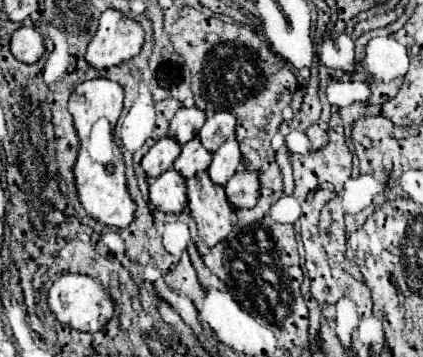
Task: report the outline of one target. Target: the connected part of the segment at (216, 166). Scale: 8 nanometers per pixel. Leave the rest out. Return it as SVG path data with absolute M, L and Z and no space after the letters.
M231 136L229 140L225 140L225 144L219 148L219 154L213 154L213 162L209 166L209 178L213 180L213 184L225 186L227 180L239 170L241 166L241 152L239 152L239 144L237 140Z

